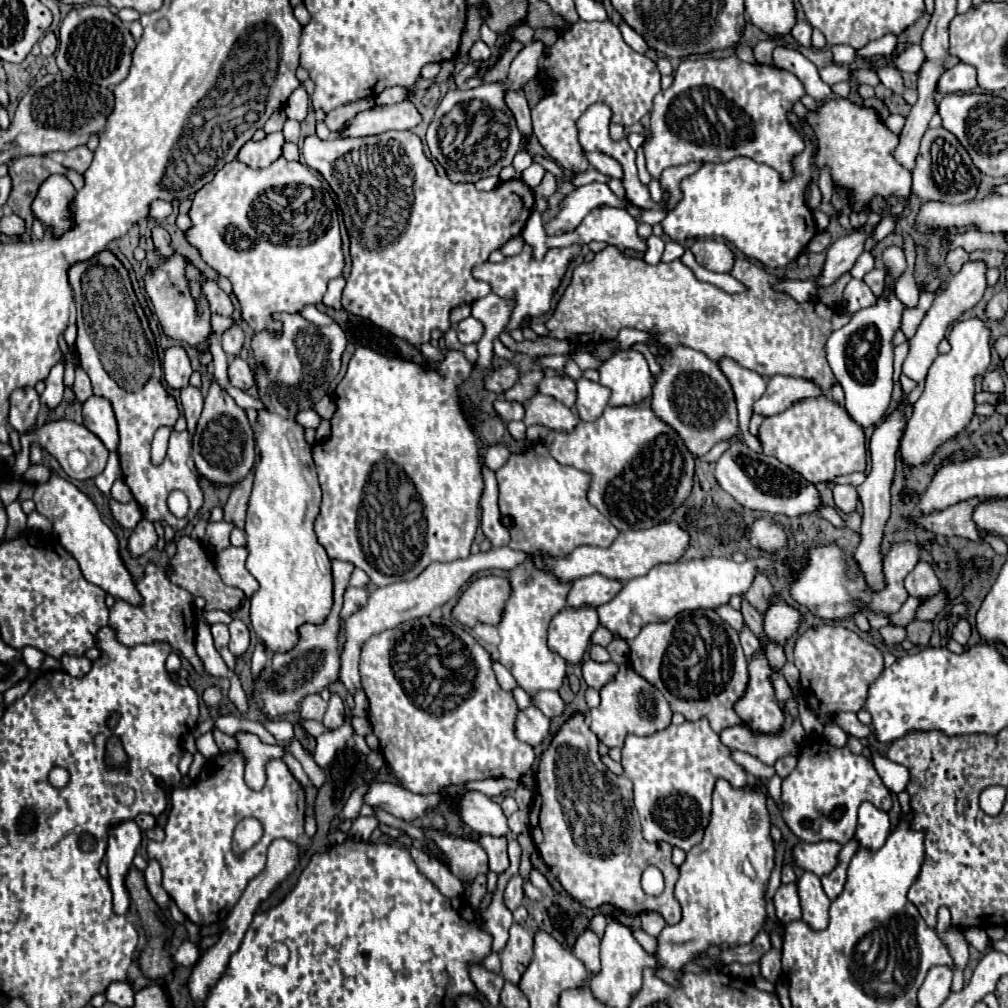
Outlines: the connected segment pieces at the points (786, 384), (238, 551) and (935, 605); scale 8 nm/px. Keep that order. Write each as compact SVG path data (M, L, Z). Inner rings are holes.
M772 376L768 380L768 388L760 400L754 402L752 414L760 416L774 416L784 412L790 404L802 398L822 394L816 384L808 384L808 380L796 380L790 376Z
M226 548L216 554L216 568L218 568L224 584L236 586L246 596L252 596L252 592L256 592L258 584L256 584L256 578L244 566L246 556L248 556L248 552L244 552L244 548Z
M938 592L932 600L924 602L918 610L916 610L916 618L918 620L934 620L936 614L946 606L946 600L944 600L944 594Z

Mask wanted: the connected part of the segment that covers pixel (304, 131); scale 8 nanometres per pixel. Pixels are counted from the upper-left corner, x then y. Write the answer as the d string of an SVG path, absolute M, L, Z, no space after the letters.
M310 106L308 110L308 115L304 121L300 123L301 136L308 136L314 133L315 131L315 111Z

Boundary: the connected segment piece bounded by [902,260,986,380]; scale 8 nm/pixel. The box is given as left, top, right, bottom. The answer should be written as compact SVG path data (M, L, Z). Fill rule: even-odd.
M968 260L968 262L964 262L960 272L956 272L952 276L952 280L948 282L946 290L934 300L932 308L926 312L922 324L918 326L918 332L910 340L910 354L904 360L904 368L902 368L902 372L908 378L912 380L924 380L926 378L928 368L932 366L934 358L938 356L938 342L946 336L948 324L958 320L958 316L964 310L970 310L974 304L978 304L982 294L984 294L984 290L986 290L986 264L984 264L984 260Z

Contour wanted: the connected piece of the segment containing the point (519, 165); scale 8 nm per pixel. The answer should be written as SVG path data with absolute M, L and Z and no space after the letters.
M522 146L522 150L516 154L516 158L514 158L514 162L512 162L512 166L516 168L516 170L520 170L520 172L524 172L532 162L534 162L534 158L532 158L534 154L526 148L526 146Z

